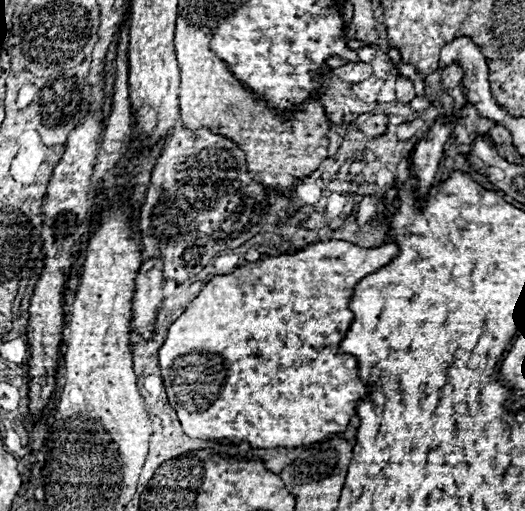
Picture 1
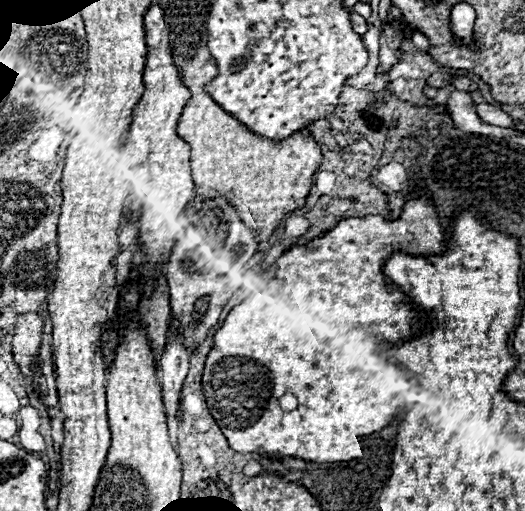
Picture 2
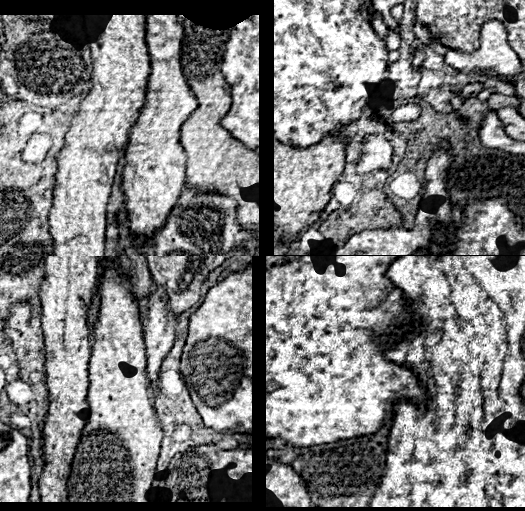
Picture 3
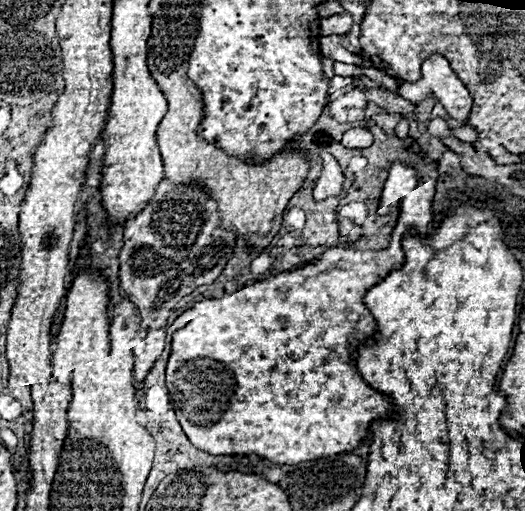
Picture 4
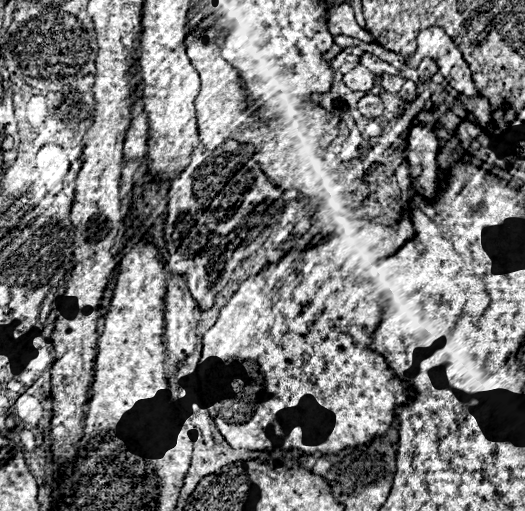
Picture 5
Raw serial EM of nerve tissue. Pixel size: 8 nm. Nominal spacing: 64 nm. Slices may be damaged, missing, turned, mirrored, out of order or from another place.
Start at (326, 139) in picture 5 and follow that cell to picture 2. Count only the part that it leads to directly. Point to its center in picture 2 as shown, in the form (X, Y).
(270, 179)

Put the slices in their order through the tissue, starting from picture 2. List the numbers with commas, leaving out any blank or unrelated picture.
2, 3, 4, 5, 1

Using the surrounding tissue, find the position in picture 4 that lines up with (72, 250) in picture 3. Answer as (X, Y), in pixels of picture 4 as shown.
(36, 246)

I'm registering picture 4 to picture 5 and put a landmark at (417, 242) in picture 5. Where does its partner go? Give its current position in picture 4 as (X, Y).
(403, 266)

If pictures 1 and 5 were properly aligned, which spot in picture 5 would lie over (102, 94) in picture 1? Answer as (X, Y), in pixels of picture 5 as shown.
(112, 103)

